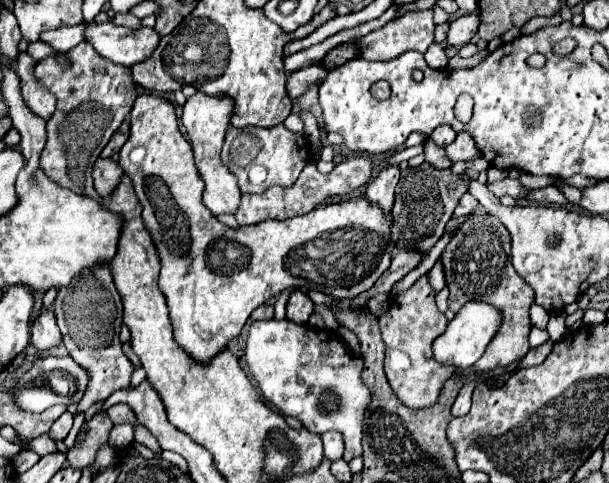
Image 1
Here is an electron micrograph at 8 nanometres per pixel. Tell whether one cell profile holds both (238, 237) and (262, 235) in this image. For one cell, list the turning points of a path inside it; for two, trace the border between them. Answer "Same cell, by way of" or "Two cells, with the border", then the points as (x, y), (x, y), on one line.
Same cell, by way of (250, 238)

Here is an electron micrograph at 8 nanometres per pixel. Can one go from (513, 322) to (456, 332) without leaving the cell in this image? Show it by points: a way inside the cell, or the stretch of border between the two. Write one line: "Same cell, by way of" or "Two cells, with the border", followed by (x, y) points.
Two cells, with the border (455, 313), (458, 313), (464, 304), (472, 300), (493, 304), (496, 308), (501, 308), (503, 320), (499, 332), (488, 344), (486, 351), (473, 367)

